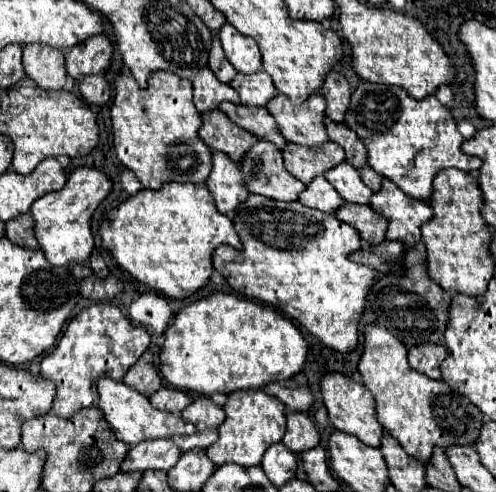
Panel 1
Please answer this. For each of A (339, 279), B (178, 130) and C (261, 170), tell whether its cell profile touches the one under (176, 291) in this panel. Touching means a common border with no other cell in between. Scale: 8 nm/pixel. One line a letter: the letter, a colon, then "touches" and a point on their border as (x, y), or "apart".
A: touches (227, 243)
B: touches (173, 181)
C: apart

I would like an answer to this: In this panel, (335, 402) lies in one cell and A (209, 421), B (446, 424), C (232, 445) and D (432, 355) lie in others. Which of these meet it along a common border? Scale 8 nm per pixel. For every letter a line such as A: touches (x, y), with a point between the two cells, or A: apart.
A: apart
B: touches (374, 405)
C: apart
D: apart

